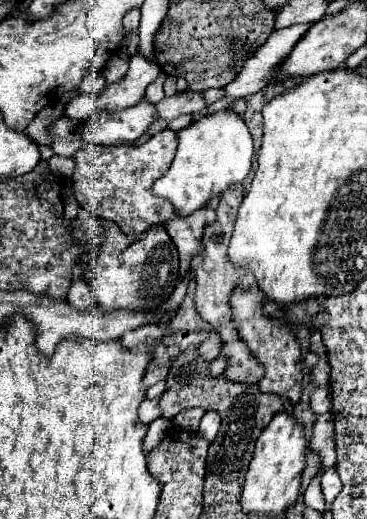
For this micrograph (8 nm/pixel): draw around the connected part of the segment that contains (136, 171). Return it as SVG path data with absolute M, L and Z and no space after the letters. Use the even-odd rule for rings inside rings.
M160 131L154 137L150 137L146 143L134 147L134 145L118 145L118 147L100 147L100 145L86 145L76 151L76 171L74 171L74 189L76 189L76 201L82 209L86 209L92 215L98 215L100 219L114 221L124 235L140 235L152 225L162 225L164 221L174 217L174 207L166 197L156 197L152 193L152 183L160 179L174 159L176 151L176 131Z

